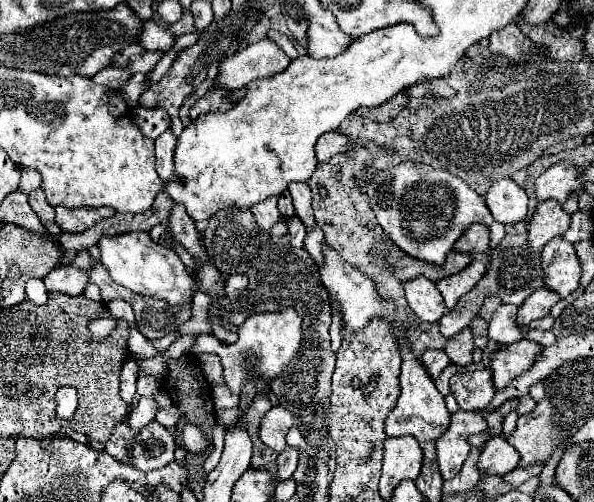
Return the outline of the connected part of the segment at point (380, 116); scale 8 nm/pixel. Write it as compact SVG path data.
M399 93L399 95L395 95L395 99L389 99L387 103L379 105L379 107L367 109L367 117L373 121L391 121L403 111L403 107L407 107L407 103L409 103L409 95Z

